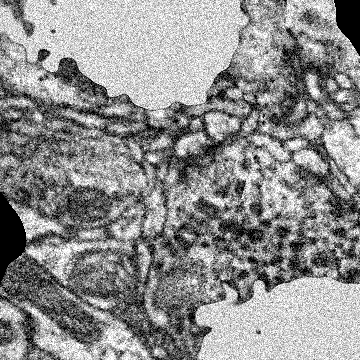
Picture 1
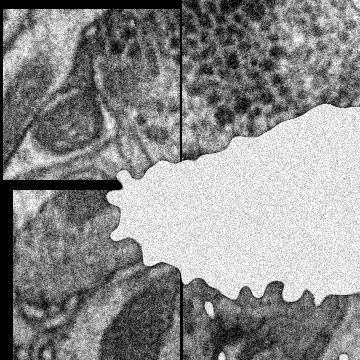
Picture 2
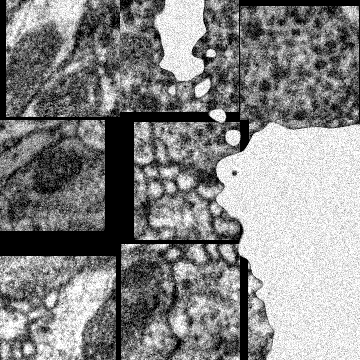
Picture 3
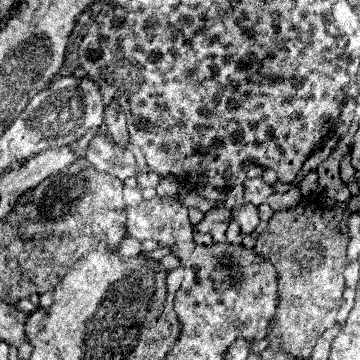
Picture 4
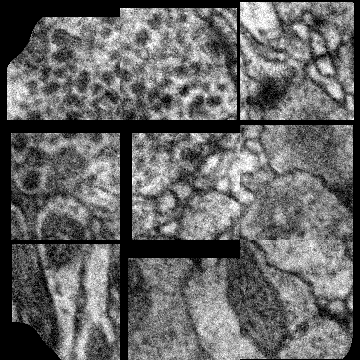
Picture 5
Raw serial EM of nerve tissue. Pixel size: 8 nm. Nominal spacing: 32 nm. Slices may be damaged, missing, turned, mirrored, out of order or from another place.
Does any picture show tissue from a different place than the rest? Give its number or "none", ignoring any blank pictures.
none

